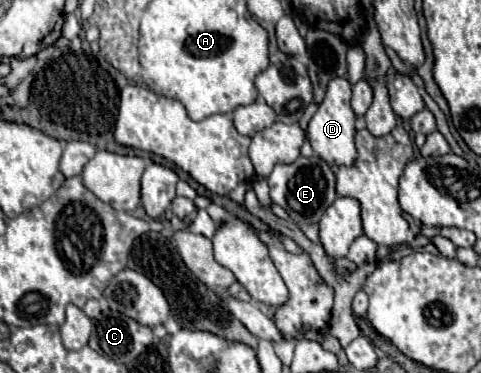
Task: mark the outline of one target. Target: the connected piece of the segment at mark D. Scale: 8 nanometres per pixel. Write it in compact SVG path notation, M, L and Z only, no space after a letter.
M335 77L329 81L327 91L325 91L325 99L319 105L317 113L311 117L309 127L307 127L307 137L311 141L311 147L317 155L321 155L321 159L325 159L327 163L335 163L335 165L351 165L357 157L355 153L355 143L353 143L353 135L355 135L355 127L353 127L353 119L355 113L351 109L351 83L347 79Z

